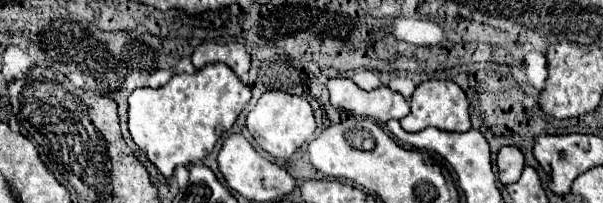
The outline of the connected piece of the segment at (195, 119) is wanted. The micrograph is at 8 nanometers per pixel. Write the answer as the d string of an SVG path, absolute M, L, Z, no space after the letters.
M208 64L206 68L194 74L174 74L166 86L160 88L136 88L130 98L128 112L128 130L136 146L146 154L146 158L166 176L174 174L176 166L194 166L202 162L212 148L216 146L220 134L230 130L236 122L238 114L250 102L250 88L242 84L242 80L226 68L226 64Z

